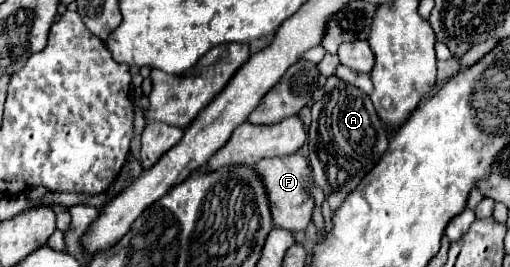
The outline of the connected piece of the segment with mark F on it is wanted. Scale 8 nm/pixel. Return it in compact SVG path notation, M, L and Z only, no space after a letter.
M296 152L290 156L282 156L282 158L264 158L256 164L256 172L260 172L260 176L268 188L274 224L280 228L286 228L290 232L306 230L306 226L312 220L312 210L314 210L314 198L310 194L310 188L312 188L310 162L302 154Z

